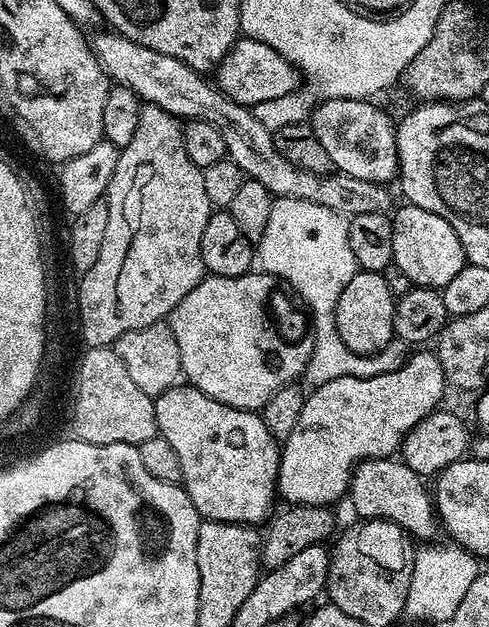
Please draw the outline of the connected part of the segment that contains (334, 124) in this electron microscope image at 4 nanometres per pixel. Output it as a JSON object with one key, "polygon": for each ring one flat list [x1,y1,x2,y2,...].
{"polygon":[[326,98,317,101,310,115,310,132,326,148,329,163,339,173,358,180,388,184,400,169,396,147,397,123,375,101,367,98]]}

